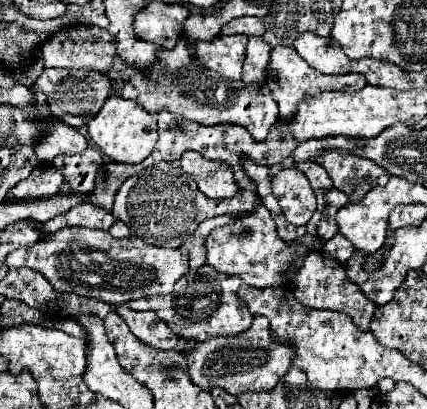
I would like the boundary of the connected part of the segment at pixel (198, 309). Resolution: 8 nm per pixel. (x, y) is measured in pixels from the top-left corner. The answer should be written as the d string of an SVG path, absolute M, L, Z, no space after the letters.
M205 264L199 270L189 270L183 278L179 278L175 284L175 294L139 298L127 302L127 306L133 310L153 310L177 336L185 340L207 342L215 336L237 336L245 332L253 322L245 300L241 300L237 294L239 282L241 278L221 274L213 270L213 266Z

